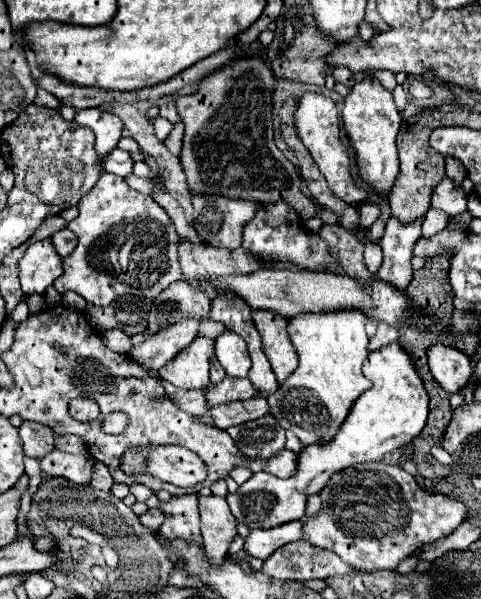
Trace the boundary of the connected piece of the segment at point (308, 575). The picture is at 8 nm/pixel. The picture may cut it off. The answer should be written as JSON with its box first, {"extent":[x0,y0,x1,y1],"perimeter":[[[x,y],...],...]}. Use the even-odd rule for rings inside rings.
{"extent":[262,541,356,581],"perimeter":[[[296,541],[280,547],[272,553],[262,567],[262,573],[272,579],[292,579],[310,581],[326,579],[332,575],[350,575],[356,569],[340,561],[336,553],[328,549],[316,549],[316,545],[306,545],[306,541]]]}

